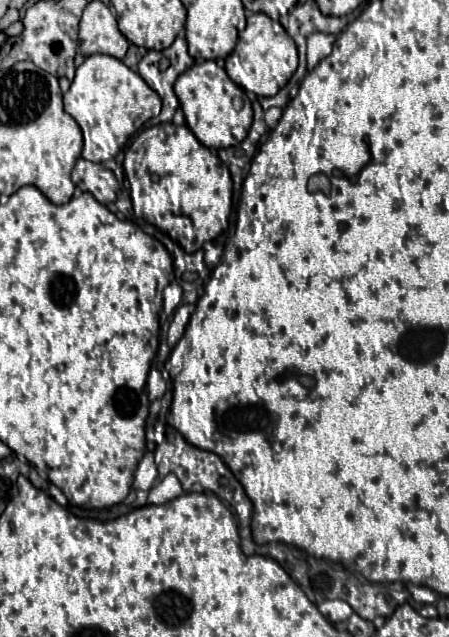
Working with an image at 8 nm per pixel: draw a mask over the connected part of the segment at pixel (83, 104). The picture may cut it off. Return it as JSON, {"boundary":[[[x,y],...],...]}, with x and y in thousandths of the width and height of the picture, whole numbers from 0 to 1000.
{"boundary":[[[238,86],[194,89],[167,115],[154,143],[140,149],[145,174],[176,193],[185,206],[185,250],[229,256],[252,250],[283,218],[341,184],[341,165],[359,162],[354,149],[292,111],[274,96]]]}

